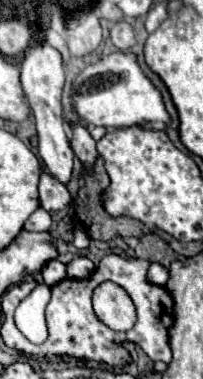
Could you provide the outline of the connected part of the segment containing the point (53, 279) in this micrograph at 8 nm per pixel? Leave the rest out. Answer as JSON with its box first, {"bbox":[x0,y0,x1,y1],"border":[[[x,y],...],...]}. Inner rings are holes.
{"bbox":[42,260,66,286],"border":[[[50,260],[50,262],[42,268],[44,284],[46,284],[46,286],[54,286],[58,280],[64,278],[62,272],[66,272],[66,266],[64,266],[62,262],[58,262],[58,260]],[[58,272],[60,272],[60,276],[58,276]]]}

